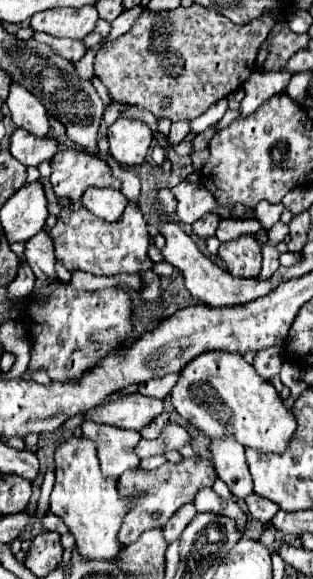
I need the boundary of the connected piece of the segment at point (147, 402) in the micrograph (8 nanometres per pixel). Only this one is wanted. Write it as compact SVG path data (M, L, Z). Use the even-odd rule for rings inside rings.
M126 394L100 404L100 408L92 408L92 412L86 414L86 420L100 420L118 428L142 430L162 412L162 400L140 394Z

